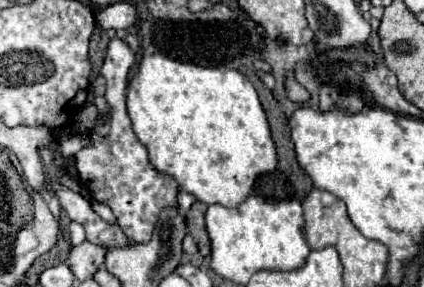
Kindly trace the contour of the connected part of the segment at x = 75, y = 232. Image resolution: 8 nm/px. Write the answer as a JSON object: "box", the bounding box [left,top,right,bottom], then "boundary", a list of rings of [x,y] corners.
{"box":[70,223,86,247],"boundary":[[[70,223],[70,241],[72,241],[72,247],[86,241],[86,233],[84,233],[84,227],[80,223]]]}

